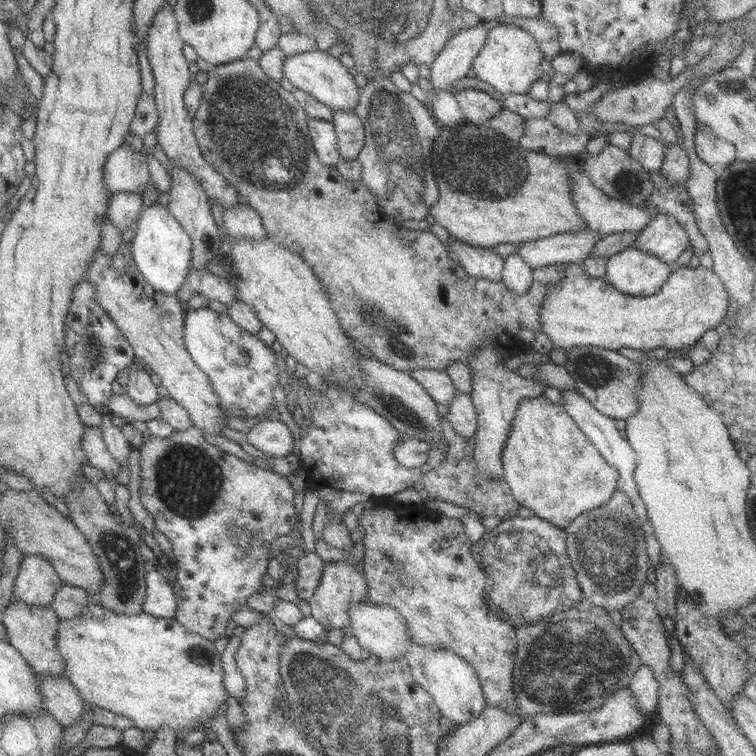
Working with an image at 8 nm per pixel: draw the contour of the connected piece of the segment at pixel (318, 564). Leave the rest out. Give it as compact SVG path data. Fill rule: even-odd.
M308 552L296 559L298 559L294 566L298 569L298 578L295 579L296 590L301 599L309 601L318 588L325 561L315 552Z

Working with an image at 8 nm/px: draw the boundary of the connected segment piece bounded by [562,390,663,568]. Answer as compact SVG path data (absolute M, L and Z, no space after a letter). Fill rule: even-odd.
M562 390L562 401L564 401L563 407L566 408L566 413L572 417L578 428L582 430L582 433L590 439L590 442L600 451L600 454L604 457L604 460L613 466L619 472L619 479L617 480L617 490L620 490L624 496L628 496L632 502L632 506L636 511L636 514L640 516L641 527L645 534L645 541L647 542L647 553L649 561L652 562L653 567L661 561L660 556L663 552L662 545L656 540L654 536L654 526L650 524L648 520L649 516L646 514L646 506L641 500L638 492L638 488L635 482L635 468L637 465L637 452L632 448L632 445L628 442L628 439L622 436L622 432L616 428L616 422L614 419L601 414L594 405L590 404L588 400L576 390Z

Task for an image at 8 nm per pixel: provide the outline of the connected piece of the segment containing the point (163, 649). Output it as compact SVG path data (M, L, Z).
M94 601L84 605L78 616L60 619L57 627L56 646L65 663L63 677L78 689L86 706L95 704L114 714L127 716L143 731L156 732L160 727L172 727L186 734L196 726L210 726L218 706L229 696L222 682L221 654L216 651L214 641L189 632L176 618L158 618L147 612L118 614Z

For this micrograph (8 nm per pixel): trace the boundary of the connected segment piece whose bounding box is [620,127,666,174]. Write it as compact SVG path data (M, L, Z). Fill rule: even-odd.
M621 127L629 132L634 139L629 150L630 156L651 173L657 173L661 170L665 158L665 146L657 139L642 135L641 133L633 133L633 127Z

